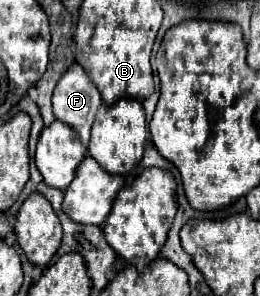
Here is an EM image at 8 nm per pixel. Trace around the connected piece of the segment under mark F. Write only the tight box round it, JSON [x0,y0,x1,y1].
[53,62,101,146]

